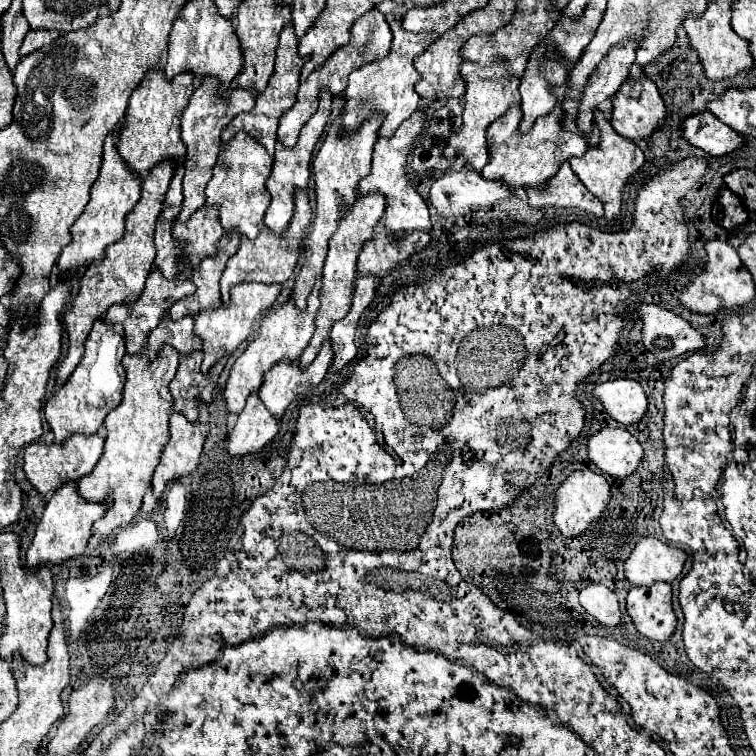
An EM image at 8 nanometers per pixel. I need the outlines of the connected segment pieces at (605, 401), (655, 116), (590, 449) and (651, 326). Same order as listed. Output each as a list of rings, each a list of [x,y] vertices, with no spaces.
[[[611,379],[593,389],[593,397],[601,401],[605,413],[621,425],[637,423],[647,411],[647,397],[633,379]]]
[[[627,77],[623,81],[623,85],[619,87],[619,91],[611,97],[613,101],[613,107],[611,107],[611,125],[613,129],[625,137],[625,139],[631,139],[631,141],[639,141],[639,139],[645,139],[649,137],[657,127],[663,125],[665,121],[665,103],[661,99],[661,95],[657,93],[657,87],[655,83],[649,79],[649,77],[639,77],[639,79],[633,79],[633,77]]]
[[[603,427],[587,441],[587,457],[615,479],[631,475],[643,457],[639,441],[621,427]]]
[[[639,307],[639,315],[643,321],[641,341],[649,351],[653,351],[653,341],[657,339],[663,355],[659,357],[683,357],[685,353],[699,351],[705,347],[703,335],[691,327],[683,317],[661,309],[661,307]]]

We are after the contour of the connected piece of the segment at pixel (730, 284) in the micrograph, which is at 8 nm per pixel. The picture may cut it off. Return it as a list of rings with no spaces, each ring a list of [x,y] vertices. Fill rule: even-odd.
[[[707,241],[705,251],[707,261],[701,275],[697,275],[689,285],[683,287],[683,291],[679,293],[679,301],[687,309],[705,315],[715,315],[721,309],[735,309],[747,305],[755,297],[755,283],[751,279],[751,273],[739,261],[737,251],[727,241]]]

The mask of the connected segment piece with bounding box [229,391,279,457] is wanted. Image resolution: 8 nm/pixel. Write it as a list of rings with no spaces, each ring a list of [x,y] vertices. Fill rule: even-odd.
[[[257,391],[247,397],[247,405],[243,413],[239,413],[239,419],[229,435],[229,453],[231,455],[247,455],[261,451],[279,431],[277,419],[273,413],[269,413],[259,401]]]

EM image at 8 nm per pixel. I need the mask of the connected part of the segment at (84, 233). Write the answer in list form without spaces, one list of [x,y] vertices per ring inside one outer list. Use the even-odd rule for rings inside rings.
[[[117,127],[111,135],[107,135],[107,141],[103,145],[103,163],[101,163],[101,171],[97,181],[91,187],[91,199],[87,203],[87,209],[81,213],[81,217],[77,217],[77,221],[71,227],[71,235],[79,237],[77,241],[69,243],[61,255],[59,255],[59,269],[61,269],[61,277],[65,277],[69,271],[77,269],[79,265],[91,263],[97,257],[101,257],[105,253],[105,249],[111,243],[117,243],[123,237],[123,229],[125,229],[125,215],[137,205],[137,201],[141,199],[141,175],[135,173],[127,161],[123,161],[123,157],[119,157],[117,151],[117,137],[119,137],[119,129]]]

